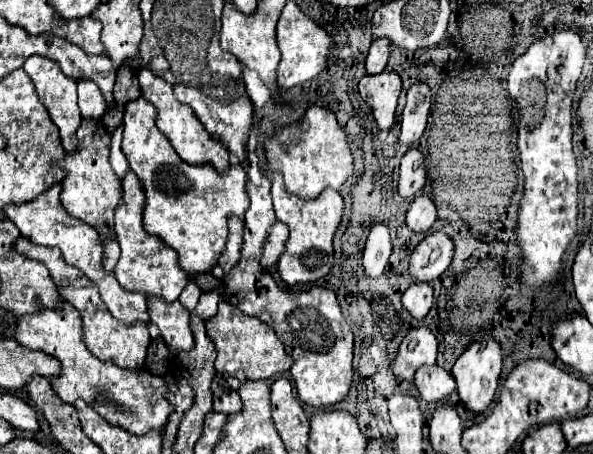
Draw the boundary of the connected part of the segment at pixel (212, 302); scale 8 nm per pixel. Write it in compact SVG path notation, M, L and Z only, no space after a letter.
M209 291L209 293L203 293L197 307L195 307L195 315L201 317L203 321L215 317L217 313L217 303L219 303L219 293L217 291Z

